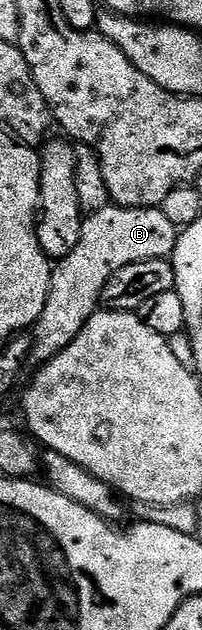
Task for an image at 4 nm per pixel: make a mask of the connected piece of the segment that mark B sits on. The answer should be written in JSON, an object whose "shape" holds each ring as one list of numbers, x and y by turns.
{"shape":[[114,204,101,208,101,212,93,212,83,219,81,236,77,240,77,248,69,252,69,256,58,259,51,271,51,287,49,296,45,300,45,308,41,316,35,321,33,337,31,340,30,361,42,364,53,356,60,354,65,347,73,344,73,340,85,328,87,321,100,309,103,289,113,276,121,268,129,264,137,264,154,258,170,259,175,252,175,241,179,239,180,231,164,216,162,209,129,208,128,206,116,206]]}

